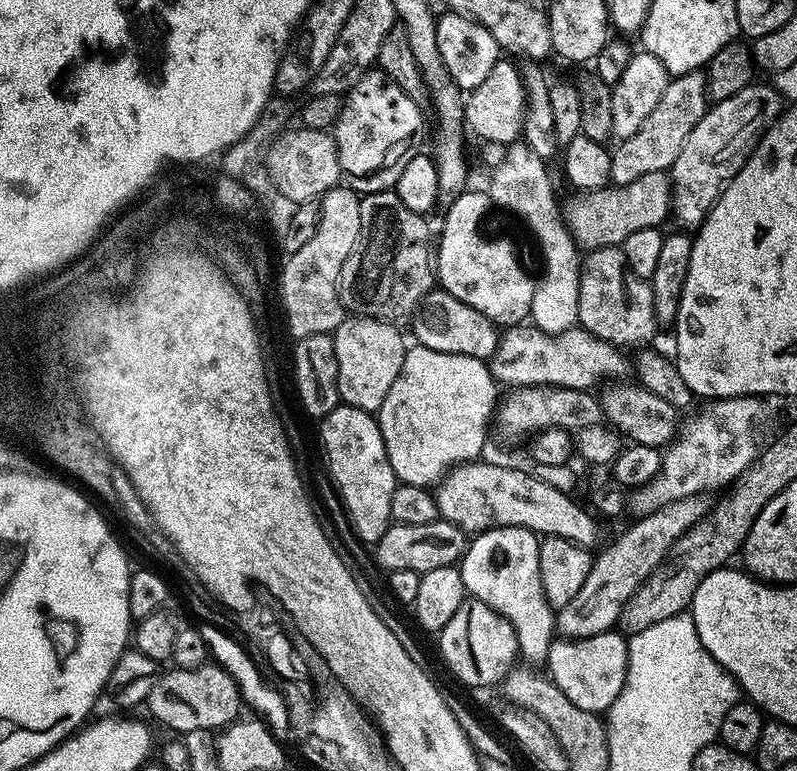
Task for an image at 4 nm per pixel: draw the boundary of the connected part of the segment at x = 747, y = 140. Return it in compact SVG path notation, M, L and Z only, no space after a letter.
M749 86L738 94L713 103L700 116L698 126L690 130L690 138L682 146L670 169L670 212L684 228L699 229L722 193L751 158L756 143L777 115L777 97L771 87Z

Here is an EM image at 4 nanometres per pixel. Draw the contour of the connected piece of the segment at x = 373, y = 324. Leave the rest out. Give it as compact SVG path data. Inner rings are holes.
M349 315L334 333L336 346L336 387L345 405L375 413L386 398L390 386L404 367L406 343L391 323L366 316Z

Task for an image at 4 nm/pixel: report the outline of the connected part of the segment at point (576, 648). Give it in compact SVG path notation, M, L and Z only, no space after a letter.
M616 630L594 634L581 640L553 639L546 668L552 671L552 683L574 705L587 712L607 713L614 698L618 698L628 673L628 640Z

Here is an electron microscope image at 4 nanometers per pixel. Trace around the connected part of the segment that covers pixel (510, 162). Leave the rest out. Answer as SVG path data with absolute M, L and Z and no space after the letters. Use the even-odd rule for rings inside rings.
M513 142L508 145L506 158L502 166L491 169L492 185L486 188L491 203L508 212L513 212L518 219L524 220L524 224L536 235L540 243L542 260L582 260L576 243L568 233L564 225L562 208L556 204L556 196L552 193L552 180L548 177L548 164L546 160L535 153L535 150L525 142Z

